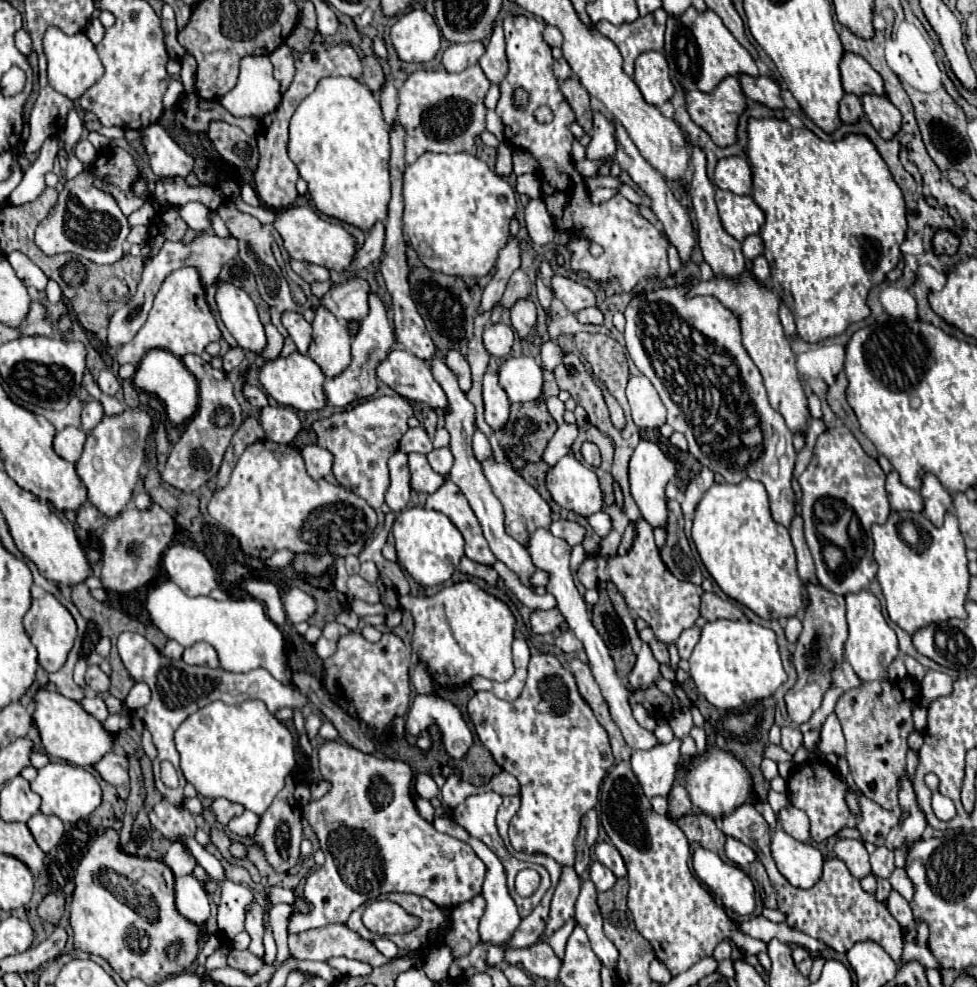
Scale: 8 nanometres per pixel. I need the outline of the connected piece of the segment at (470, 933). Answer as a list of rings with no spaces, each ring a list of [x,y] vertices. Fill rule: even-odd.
[[[481,895],[471,899],[469,903],[463,903],[453,909],[453,927],[447,935],[445,943],[453,949],[455,957],[467,955],[473,945],[479,943],[479,919],[485,911],[485,901],[481,901]]]

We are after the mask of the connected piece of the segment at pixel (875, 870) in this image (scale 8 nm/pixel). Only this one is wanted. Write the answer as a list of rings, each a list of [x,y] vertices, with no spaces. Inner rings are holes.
[[[877,847],[873,853],[871,853],[871,873],[875,877],[883,877],[887,879],[895,869],[895,863],[893,863],[893,853],[887,849],[887,847]]]

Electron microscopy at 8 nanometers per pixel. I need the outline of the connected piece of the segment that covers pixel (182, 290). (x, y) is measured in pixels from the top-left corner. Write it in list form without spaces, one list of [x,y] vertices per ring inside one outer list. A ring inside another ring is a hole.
[[[181,267],[179,271],[173,271],[171,275],[167,275],[167,279],[163,281],[155,297],[147,323],[133,337],[131,343],[119,349],[117,361],[119,365],[125,365],[125,363],[137,365],[147,351],[157,349],[157,347],[167,349],[177,357],[183,357],[187,353],[201,355],[209,343],[219,341],[219,339],[221,339],[221,331],[217,327],[215,315],[211,313],[207,305],[203,283],[199,279],[199,271],[195,271],[195,267]]]

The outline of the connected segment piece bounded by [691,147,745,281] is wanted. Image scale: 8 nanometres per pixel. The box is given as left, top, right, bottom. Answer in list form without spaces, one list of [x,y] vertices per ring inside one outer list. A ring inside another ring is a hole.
[[[691,147],[691,157],[695,163],[695,173],[693,173],[693,181],[691,181],[691,201],[693,201],[693,209],[697,215],[697,225],[699,225],[699,247],[703,251],[705,261],[711,265],[713,273],[717,277],[727,277],[727,279],[739,279],[745,273],[745,257],[741,253],[741,243],[737,239],[733,239],[721,225],[719,221],[719,213],[717,213],[717,205],[715,205],[715,187],[713,183],[707,179],[705,173],[705,153],[699,147]]]

